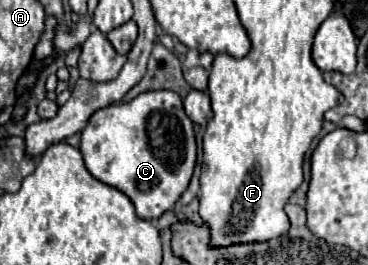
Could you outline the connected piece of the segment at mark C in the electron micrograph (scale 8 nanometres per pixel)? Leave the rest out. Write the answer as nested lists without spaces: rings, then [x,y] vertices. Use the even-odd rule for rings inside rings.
[[[146,91],[128,103],[114,103],[98,109],[82,131],[80,151],[84,155],[86,169],[98,181],[126,193],[136,207],[136,215],[152,221],[158,219],[164,211],[172,209],[178,197],[186,191],[196,165],[196,135],[192,121],[184,113],[180,95],[174,91]]]

